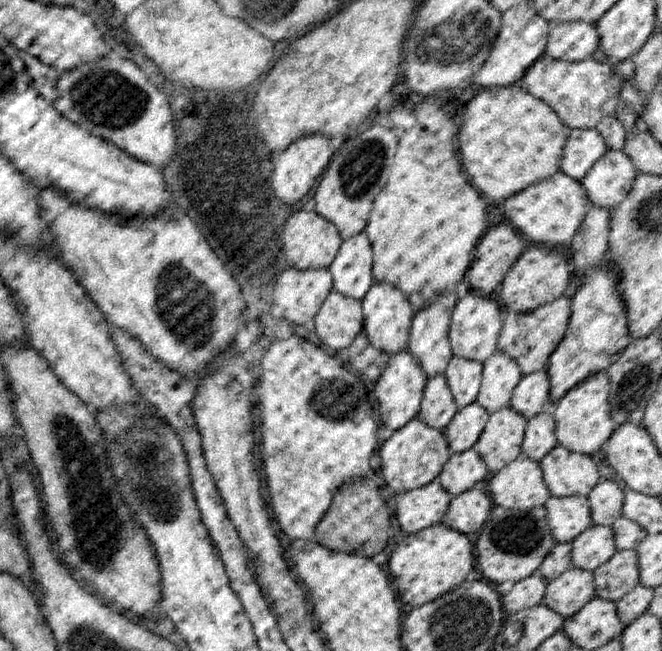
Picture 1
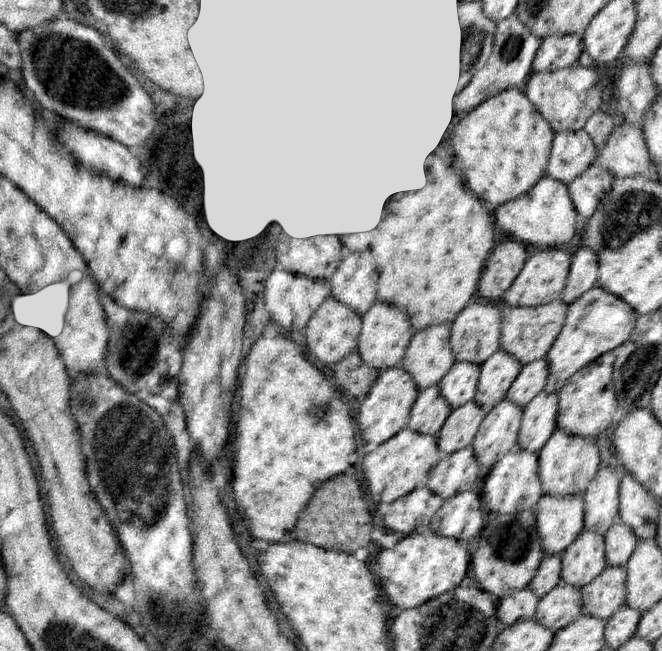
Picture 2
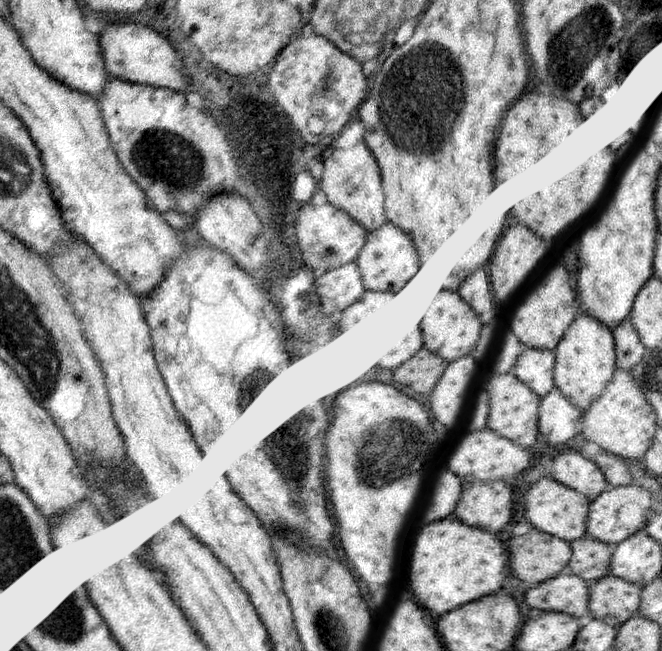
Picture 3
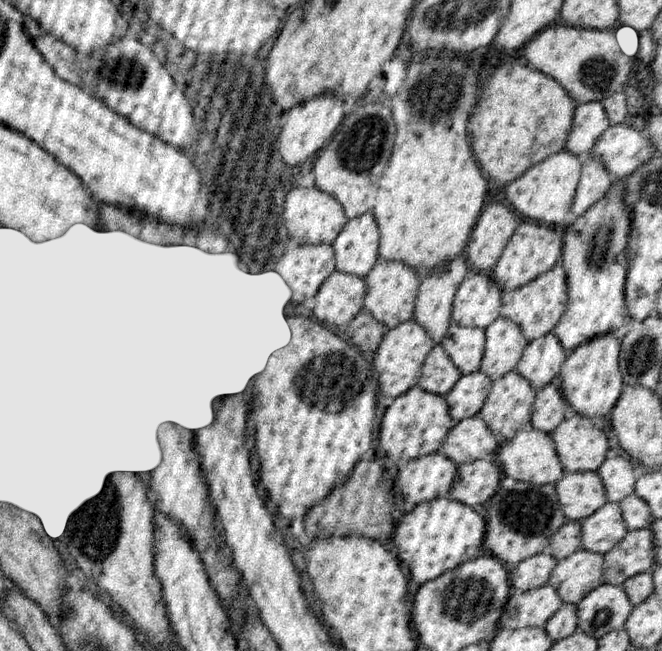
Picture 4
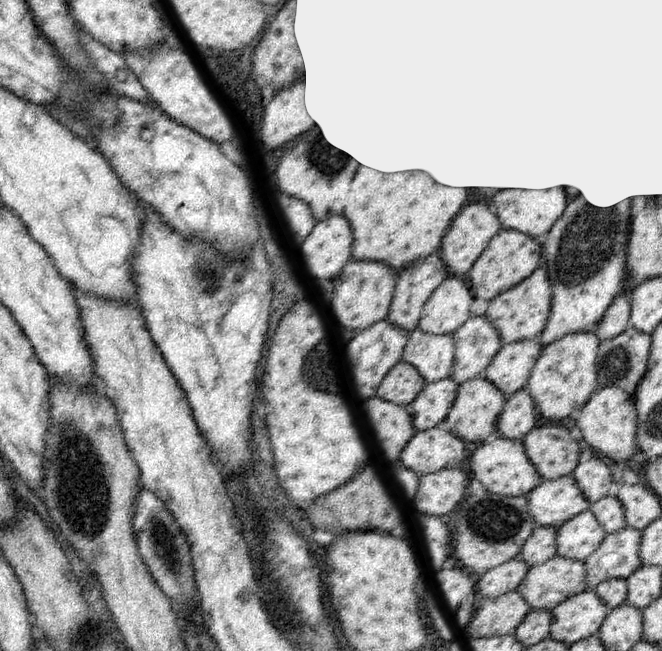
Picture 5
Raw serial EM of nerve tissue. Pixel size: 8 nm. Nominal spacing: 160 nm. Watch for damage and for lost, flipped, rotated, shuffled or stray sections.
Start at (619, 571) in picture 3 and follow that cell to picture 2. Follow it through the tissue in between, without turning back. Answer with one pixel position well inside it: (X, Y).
(587, 559)

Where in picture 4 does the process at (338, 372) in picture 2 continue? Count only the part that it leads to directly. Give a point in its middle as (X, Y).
(366, 334)

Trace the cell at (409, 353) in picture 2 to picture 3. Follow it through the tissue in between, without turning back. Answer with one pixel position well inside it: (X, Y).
(477, 291)

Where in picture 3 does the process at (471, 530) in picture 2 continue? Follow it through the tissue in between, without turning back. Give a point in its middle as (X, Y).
(486, 506)

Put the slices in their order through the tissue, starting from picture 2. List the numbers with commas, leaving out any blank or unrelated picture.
2, 1, 4, 5, 3

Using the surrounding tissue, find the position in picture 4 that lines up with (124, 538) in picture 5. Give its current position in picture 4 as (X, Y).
(134, 559)

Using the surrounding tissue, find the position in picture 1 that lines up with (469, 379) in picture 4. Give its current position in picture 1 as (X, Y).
(468, 409)

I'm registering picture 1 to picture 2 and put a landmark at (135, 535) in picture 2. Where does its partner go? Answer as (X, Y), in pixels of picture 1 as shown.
(152, 530)

